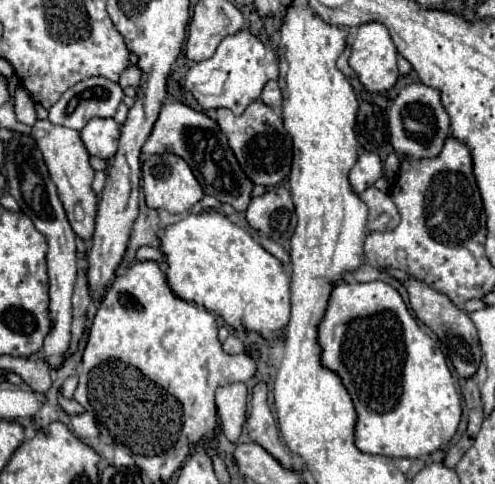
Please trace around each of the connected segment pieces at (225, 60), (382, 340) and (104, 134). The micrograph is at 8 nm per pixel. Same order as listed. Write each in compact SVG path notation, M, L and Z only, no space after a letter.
M239 30L237 34L225 36L217 46L213 58L197 62L187 72L187 90L193 98L205 108L229 108L233 114L241 114L251 102L255 102L263 90L263 86L277 78L279 60L277 56L263 46L263 42L253 36L249 30Z
M385 282L337 284L331 292L325 318L319 324L319 344L323 350L323 366L335 370L343 378L343 386L353 398L359 416L355 444L361 452L389 458L421 458L437 452L453 438L461 420L461 398L453 376L441 348L421 330L393 286Z
M91 118L81 130L81 140L91 156L107 160L117 152L119 124L113 118Z

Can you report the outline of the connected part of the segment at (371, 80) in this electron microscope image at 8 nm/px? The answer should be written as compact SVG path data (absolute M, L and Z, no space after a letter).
M367 22L359 26L351 44L349 66L369 92L389 90L397 82L397 48L383 24Z

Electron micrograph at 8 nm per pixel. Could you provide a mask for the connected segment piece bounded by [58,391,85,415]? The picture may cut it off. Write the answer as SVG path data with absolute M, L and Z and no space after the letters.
M60 391L58 395L58 405L62 410L70 415L81 414L85 411L85 409L76 400L65 398Z

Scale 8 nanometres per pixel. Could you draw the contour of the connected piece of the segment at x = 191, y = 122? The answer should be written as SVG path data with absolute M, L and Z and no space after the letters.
M169 102L161 106L159 118L143 144L143 154L163 154L173 152L179 154L193 170L195 178L199 180L205 194L217 198L219 202L231 204L235 210L247 210L247 204L251 200L251 188L253 182L239 170L239 164L235 162L235 156L231 154L231 148L227 144L225 134L219 130L217 122L209 118L203 112L197 112L181 102Z

